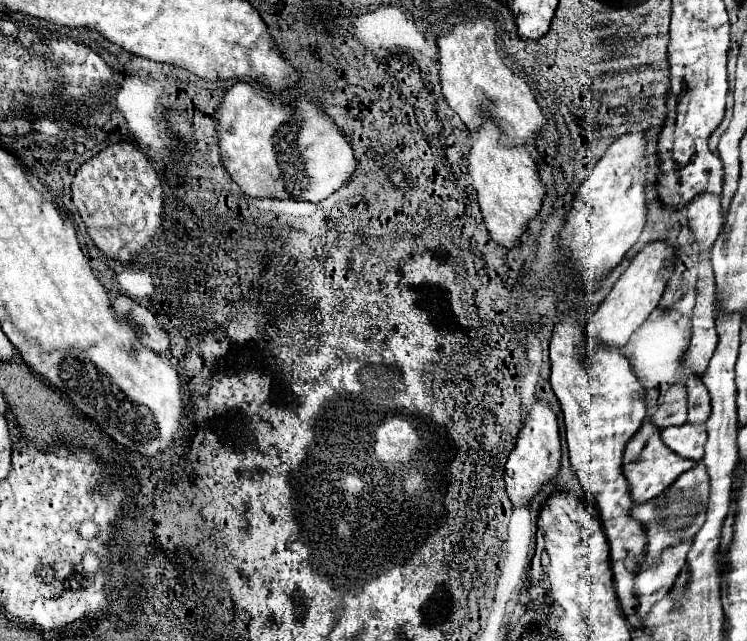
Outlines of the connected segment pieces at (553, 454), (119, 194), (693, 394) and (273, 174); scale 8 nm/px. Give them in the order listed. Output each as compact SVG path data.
M535 401L529 411L527 423L521 427L517 445L505 465L505 485L513 507L529 507L529 503L541 491L541 487L559 473L559 467L561 467L561 441L557 417L547 407L545 401Z
M131 143L109 145L77 169L71 189L87 233L107 257L129 263L145 249L167 255L167 245L161 241L163 185L141 149Z
M689 375L685 385L689 391L689 423L703 425L709 419L709 391L705 391L701 379L693 379L693 375Z
M235 83L223 97L215 119L221 161L233 183L253 199L295 199L319 203L343 187L357 161L335 123L317 105L297 99L299 107L269 101L249 83Z

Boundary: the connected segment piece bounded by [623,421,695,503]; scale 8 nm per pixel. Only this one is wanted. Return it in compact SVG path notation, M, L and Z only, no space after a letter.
M645 421L643 427L631 437L631 441L625 447L623 453L623 473L629 481L631 487L631 495L635 503L645 503L655 499L657 495L661 495L681 473L689 471L695 463L679 457L677 453L669 451L669 447L661 441L661 429L657 425L653 425L651 421Z

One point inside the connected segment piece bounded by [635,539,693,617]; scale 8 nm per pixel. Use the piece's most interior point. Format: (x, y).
(651, 585)

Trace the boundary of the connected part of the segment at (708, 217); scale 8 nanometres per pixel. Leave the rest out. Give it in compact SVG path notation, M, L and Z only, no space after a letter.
M699 195L687 207L687 221L693 239L699 243L701 253L709 253L723 227L723 211L717 195Z

